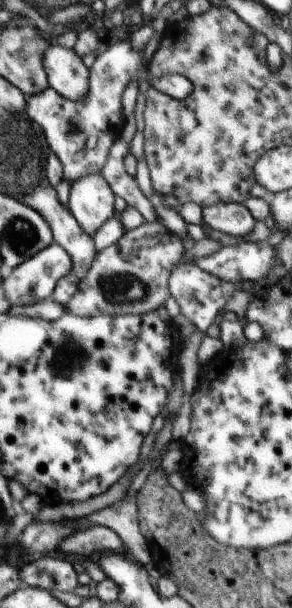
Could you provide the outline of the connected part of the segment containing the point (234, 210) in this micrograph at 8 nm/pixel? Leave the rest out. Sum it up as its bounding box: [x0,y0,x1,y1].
[201,203,255,237]

